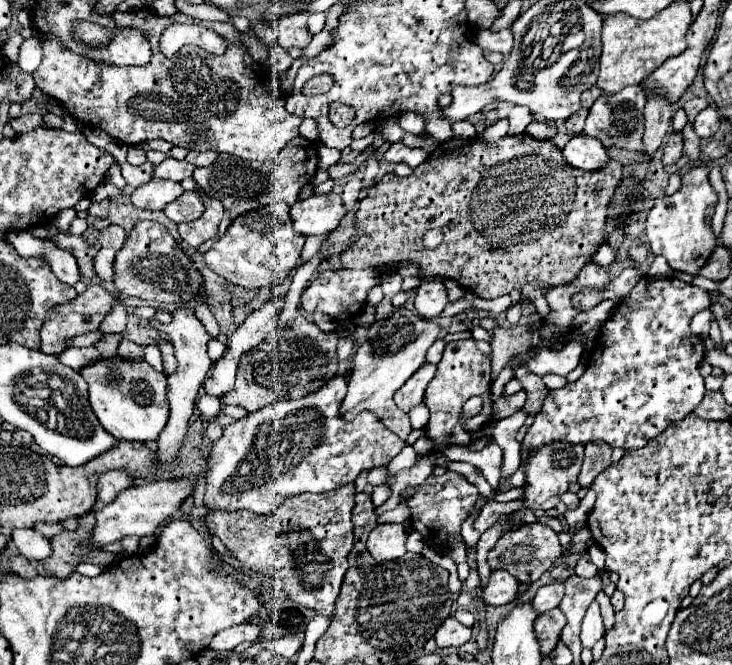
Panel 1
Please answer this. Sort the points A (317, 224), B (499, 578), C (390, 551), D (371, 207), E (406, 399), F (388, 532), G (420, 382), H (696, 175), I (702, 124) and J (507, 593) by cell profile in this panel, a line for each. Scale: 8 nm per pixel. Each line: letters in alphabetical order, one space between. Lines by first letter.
A
B J
C F
D
E G
H
I

